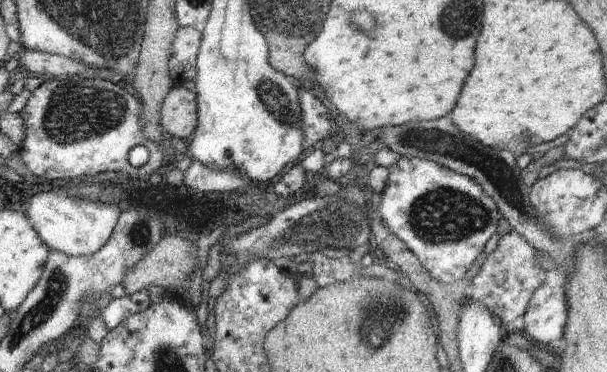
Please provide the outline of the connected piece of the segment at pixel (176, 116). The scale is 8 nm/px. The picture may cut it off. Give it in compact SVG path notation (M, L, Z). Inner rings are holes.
M172 88L164 98L160 123L167 136L187 141L197 126L197 97L186 88Z

